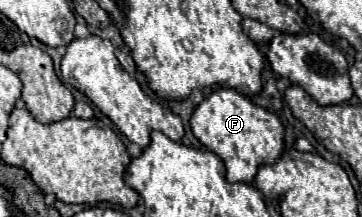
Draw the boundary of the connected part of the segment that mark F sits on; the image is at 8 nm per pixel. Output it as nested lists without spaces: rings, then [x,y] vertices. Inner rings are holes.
[[[214,89],[194,109],[190,127],[194,137],[224,161],[226,179],[232,183],[252,183],[260,165],[278,161],[284,151],[284,127],[280,119],[236,89]]]

